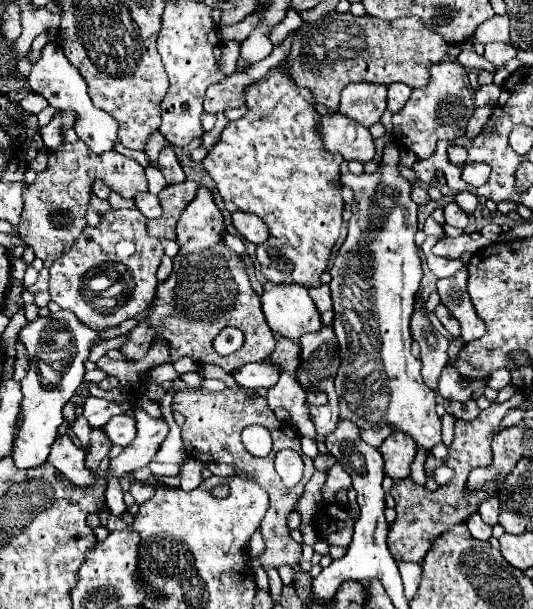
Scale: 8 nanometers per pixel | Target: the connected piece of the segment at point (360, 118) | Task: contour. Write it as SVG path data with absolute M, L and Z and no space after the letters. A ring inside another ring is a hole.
M348 84L342 90L338 112L358 124L370 128L376 124L386 110L386 86L384 84Z

